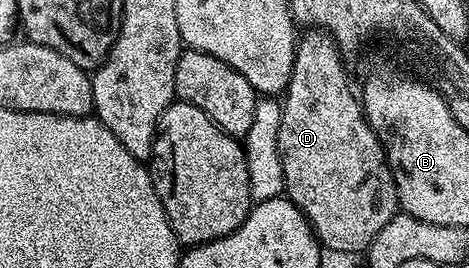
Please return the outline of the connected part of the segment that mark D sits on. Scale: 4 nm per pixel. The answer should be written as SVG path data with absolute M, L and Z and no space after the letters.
M308 29L299 36L296 44L296 56L292 66L292 76L288 82L287 91L282 95L282 110L280 113L280 128L278 129L278 153L282 157L282 173L284 174L284 195L292 204L308 218L312 227L312 233L320 241L321 248L332 251L360 251L367 252L368 246L382 233L382 229L398 214L398 200L396 198L396 186L392 170L388 168L388 159L384 156L384 146L378 141L378 137L372 131L364 117L364 109L361 100L352 92L348 84L348 71L344 68L345 56L336 45L336 40L323 29Z

